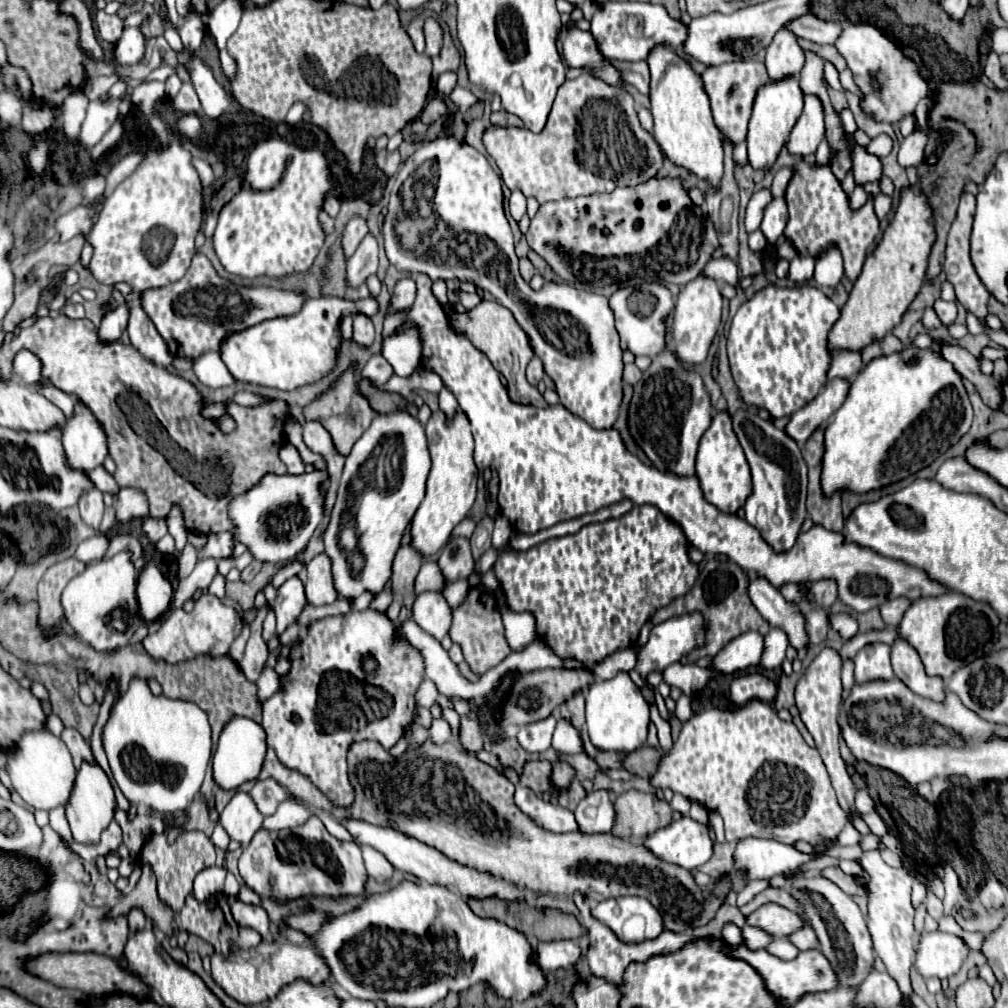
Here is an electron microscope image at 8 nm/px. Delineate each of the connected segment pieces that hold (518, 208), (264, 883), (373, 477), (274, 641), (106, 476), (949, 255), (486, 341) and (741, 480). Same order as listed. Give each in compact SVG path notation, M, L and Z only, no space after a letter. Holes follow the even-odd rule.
M513 192L511 194L511 198L509 198L509 212L511 212L511 216L519 222L521 220L521 216L525 214L525 196L521 194L521 192Z
M317 816L289 830L271 832L261 828L239 858L239 874L253 892L277 904L303 896L343 898L365 890L365 866L359 846L333 838Z
M409 412L375 416L371 426L357 440L357 444L353 444L349 456L345 458L345 466L343 466L343 474L341 474L341 480L339 480L335 506L333 506L331 516L329 516L329 524L323 532L325 554L331 558L333 586L337 588L339 596L351 598L351 596L359 596L361 592L371 592L373 596L377 596L379 592L383 592L385 584L391 580L393 556L397 554L397 548L401 548L401 538L405 534L405 528L409 526L413 514L417 512L419 504L425 498L425 482L427 482L429 468L431 468L431 458L429 458L429 448L427 448L427 440L425 440L425 428ZM369 462L375 464L375 466L373 466L373 470L367 478L367 476L361 474L361 470ZM359 476L361 476L363 482L359 486L353 486L353 492L351 492L349 484L351 484L351 480L355 480ZM349 516L353 520L353 530L355 530L355 538L357 538L353 550L343 548L343 544L341 544L341 530L347 524Z
M291 576L277 588L277 598L273 604L273 612L276 616L276 634L267 642L270 652L279 647L279 636L281 632L301 614L305 600L303 582L297 576Z
M97 466L93 472L87 472L87 476L93 480L95 488L99 488L101 492L109 492L109 494L117 500L119 486L117 486L117 482L113 480L113 476L111 476L103 466Z
M961 194L961 202L959 202L959 208L957 208L957 218L949 230L949 236L947 236L947 250L945 250L945 264L943 264L943 270L945 270L945 276L947 280L953 284L955 288L955 296L957 296L957 302L971 314L975 314L983 326L987 326L985 318L987 318L987 300L989 300L989 292L987 288L983 286L983 282L979 280L973 264L971 264L971 258L969 258L969 236L971 236L971 226L973 226L973 216L975 216L975 196L973 194Z
M479 302L475 308L467 310L467 312L453 312L449 316L449 324L451 328L457 332L457 334L463 334L463 336L469 336L471 344L483 352L489 362L493 364L493 368L507 378L507 388L509 388L509 396L513 398L513 394L521 394L525 398L513 398L513 402L523 402L523 404L531 404L531 406L547 406L541 398L541 394L535 394L535 388L533 386L525 386L523 382L523 372L525 372L525 366L527 362L533 358L533 350L527 342L527 336L525 332L519 328L519 324L513 320L513 314L501 306L499 302ZM513 354L517 354L517 368L513 368Z
M717 412L711 420L711 426L701 436L696 455L695 475L699 478L705 500L709 500L709 504L719 508L721 512L735 514L749 498L749 492L753 490L753 486L749 484L749 464L745 460L745 454L741 452L741 444L733 432L731 416L727 412Z

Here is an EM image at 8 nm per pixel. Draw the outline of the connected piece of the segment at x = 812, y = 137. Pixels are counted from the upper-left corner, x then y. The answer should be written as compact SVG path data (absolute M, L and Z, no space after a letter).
M805 96L803 116L797 120L789 138L791 154L813 154L825 136L825 114L817 96Z

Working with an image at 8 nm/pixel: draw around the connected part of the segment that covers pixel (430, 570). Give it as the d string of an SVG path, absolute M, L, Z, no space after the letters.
M423 562L419 574L417 574L417 580L415 580L415 594L421 594L421 592L441 592L445 586L445 580L443 580L443 574L439 570L439 566L435 562Z

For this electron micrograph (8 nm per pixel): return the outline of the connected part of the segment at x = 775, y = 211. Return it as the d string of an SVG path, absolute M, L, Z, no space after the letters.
M773 198L763 210L763 220L759 230L763 232L769 244L775 244L775 240L783 234L785 224L787 224L787 204L783 198Z

